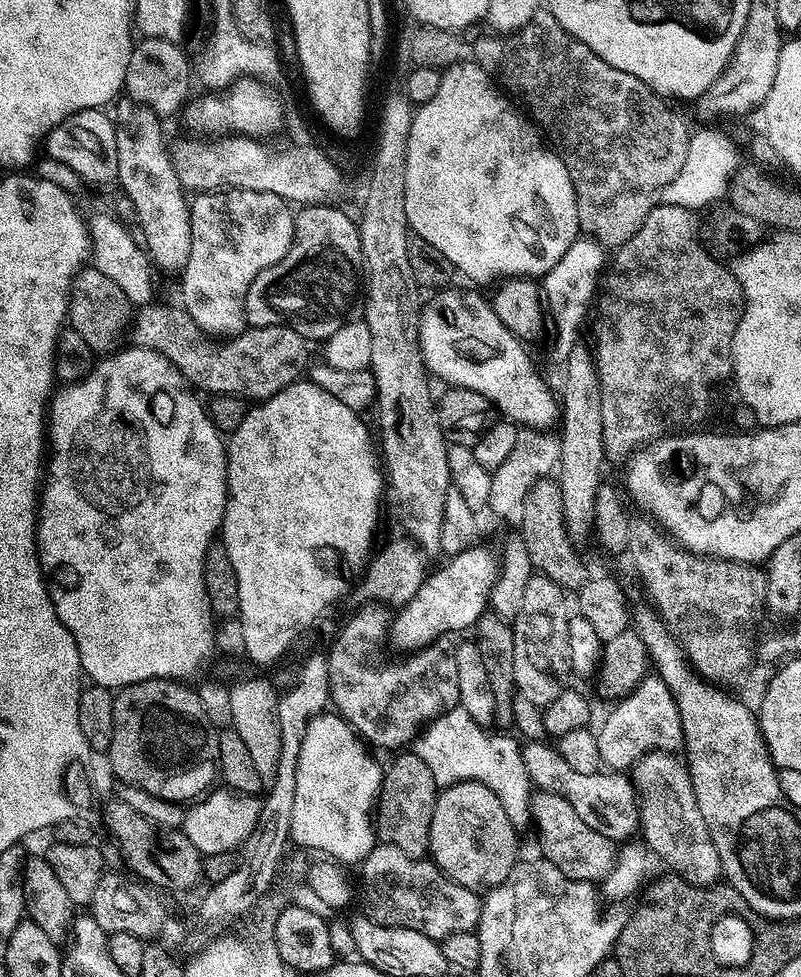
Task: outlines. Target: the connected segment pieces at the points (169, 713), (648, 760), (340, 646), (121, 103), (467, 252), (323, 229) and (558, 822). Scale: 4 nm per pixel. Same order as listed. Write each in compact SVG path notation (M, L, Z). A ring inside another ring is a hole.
M143 680L128 684L113 695L114 734L110 738L106 759L121 785L141 788L146 790L146 794L177 802L195 801L213 787L212 779L215 781L218 776L217 729L203 712L198 692L188 687L179 680Z
M647 752L632 765L630 779L635 788L635 796L639 805L639 831L644 832L644 836L642 835L643 843L648 845L649 853L653 857L658 856L665 860L672 867L669 869L681 874L685 880L692 884L712 886L722 876L718 850L710 838L710 830L702 818L702 810L698 810L698 802L692 789L691 773L681 761L679 764L675 760L676 758L670 752Z
M368 602L372 604L364 604L344 625L340 628L340 633L332 640L332 645L329 646L328 652L326 651L326 659L328 662L328 695L330 697L330 704L333 709L345 720L348 724L351 724L353 728L356 729L357 733L369 745L375 746L377 744L380 748L396 748L392 750L403 749L406 745L409 745L416 736L414 734L416 727L417 730L421 727L420 722L431 722L437 720L442 714L446 714L450 710L454 710L458 707L460 703L460 695L458 694L458 666L454 666L454 658L452 657L452 652L449 649L443 648L443 643L433 642L425 648L413 651L405 660L387 660L384 657L384 639L385 642L390 636L390 608L389 605L381 602Z
M120 98L115 101L114 121L117 134L117 181L118 187L128 195L132 208L136 211L136 220L140 223L140 232L144 235L143 247L148 259L157 269L165 268L168 272L179 273L186 266L190 258L190 207L186 189L180 182L180 175L176 172L173 153L168 152L164 145L164 132L160 129L161 117L156 115L153 108L131 98Z
M465 58L458 64L451 64L450 67L443 69L440 73L441 81L439 83L438 94L435 94L434 98L430 99L430 102L419 105L412 113L412 125L410 126L410 138L408 139L408 145L406 146L406 218L408 219L409 229L420 240L424 240L423 243L427 246L433 247L434 250L438 250L442 257L448 259L455 271L460 276L469 276L472 280L492 280L497 278L544 278L551 268L553 268L560 259L566 254L566 250L570 250L570 246L576 239L578 239L578 233L580 232L580 223L578 222L578 206L576 205L576 195L574 194L574 186L570 182L570 170L566 170L566 166L562 162L562 158L546 143L545 137L538 131L537 125L533 123L531 119L519 107L515 108L511 104L513 101L509 99L507 95L498 87L496 81L491 80L486 74L486 70L482 70L482 66L478 66L476 61L471 58Z
M310 204L295 213L296 229L286 258L250 282L244 314L251 327L287 324L309 342L326 342L349 319L356 291L362 288L364 255L357 221L336 207L340 206Z
M537 791L532 797L532 820L540 831L540 848L543 859L549 860L562 874L575 880L603 881L616 863L617 849L613 841L586 826L569 802L558 794Z

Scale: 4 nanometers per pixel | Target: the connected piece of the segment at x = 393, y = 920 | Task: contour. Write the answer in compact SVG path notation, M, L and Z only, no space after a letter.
M377 843L358 865L360 912L382 926L414 929L437 942L479 927L482 900L477 891L458 886L431 859L410 858L398 846Z

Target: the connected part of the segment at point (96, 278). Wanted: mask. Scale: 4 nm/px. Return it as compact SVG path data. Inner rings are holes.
M85 266L76 275L72 290L68 293L67 323L78 334L82 334L86 346L90 346L94 354L112 354L125 343L124 336L126 340L133 327L134 305L113 279L93 266Z

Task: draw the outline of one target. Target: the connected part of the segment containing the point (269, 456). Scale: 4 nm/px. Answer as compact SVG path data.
M301 378L295 380L290 386L286 386L282 390L278 390L278 394L274 394L270 398L253 403L251 407L245 411L242 422L238 426L238 430L234 430L226 440L226 451L228 453L228 505L224 511L224 520L220 523L220 531L218 533L219 539L222 541L226 554L230 558L230 566L234 566L234 574L238 574L238 602L240 603L240 610L238 613L238 619L242 626L242 642L244 643L244 656L247 659L252 659L256 664L270 664L275 665L277 661L284 655L283 652L291 646L296 640L296 635L299 632L304 632L332 603L335 602L339 596L340 591L344 588L344 555L347 552L364 552L372 542L372 535L376 532L376 518L378 516L378 508L380 506L380 478L382 482L382 472L376 469L376 462L378 466L378 454L372 450L372 438L368 434L368 428L363 424L361 413L355 412L350 409L349 406L342 405L336 398L330 397L326 392L321 391L319 387L312 384L308 378Z

